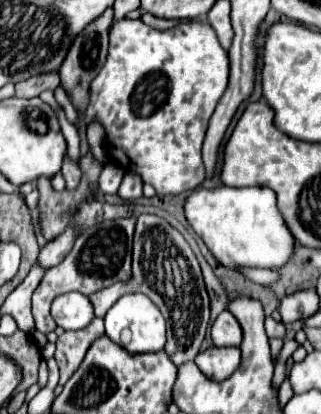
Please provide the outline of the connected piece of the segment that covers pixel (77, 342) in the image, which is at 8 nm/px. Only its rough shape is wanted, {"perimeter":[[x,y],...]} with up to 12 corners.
{"perimeter":[[104,321],[66,331],[56,341],[60,385],[80,367]]}

